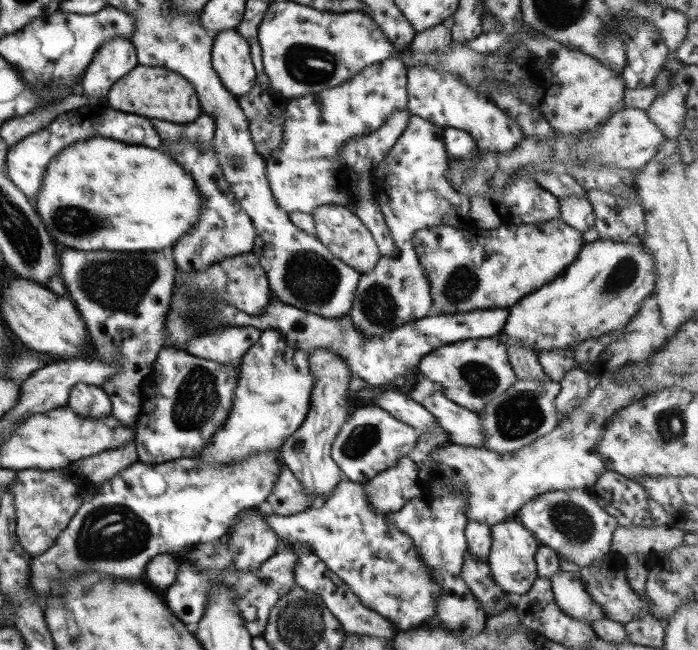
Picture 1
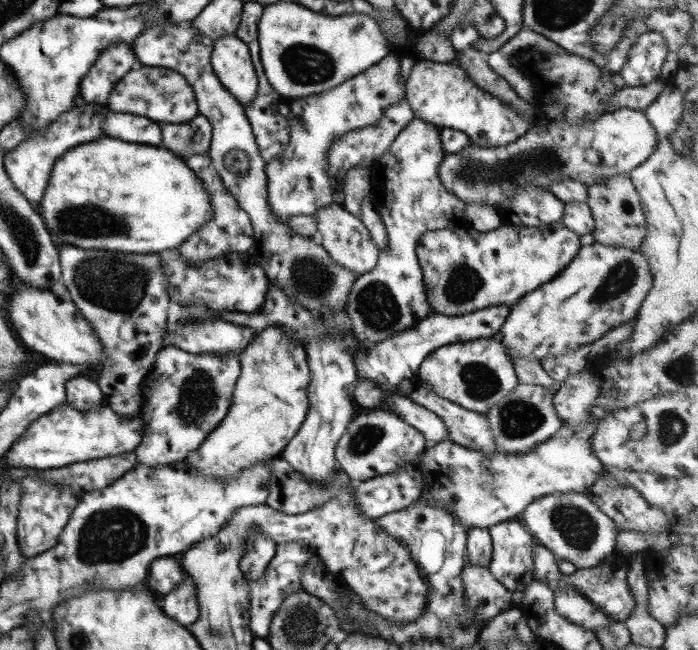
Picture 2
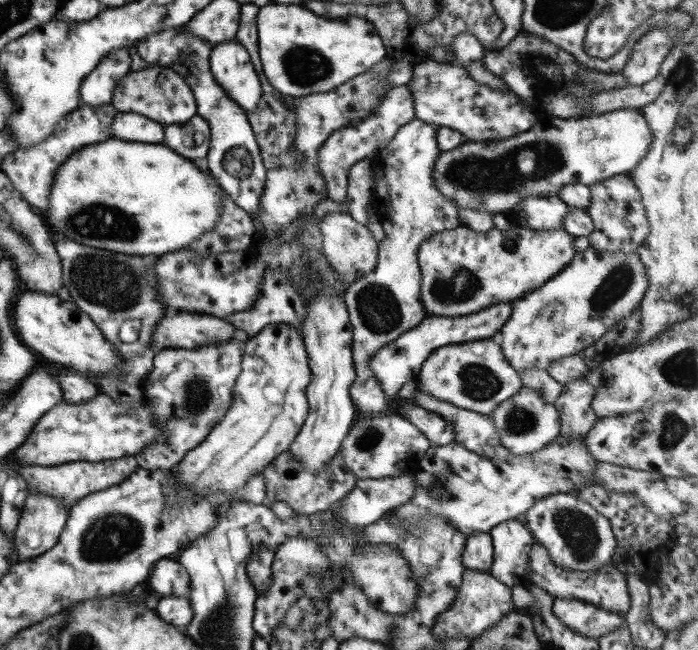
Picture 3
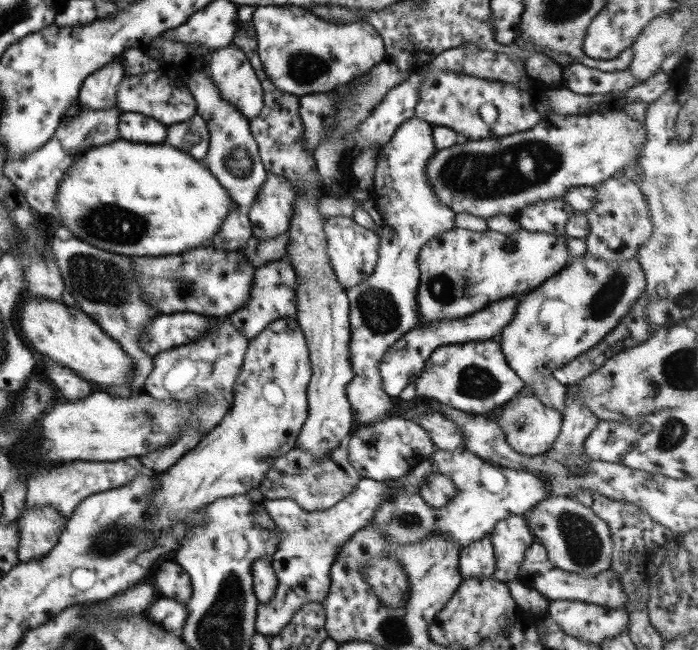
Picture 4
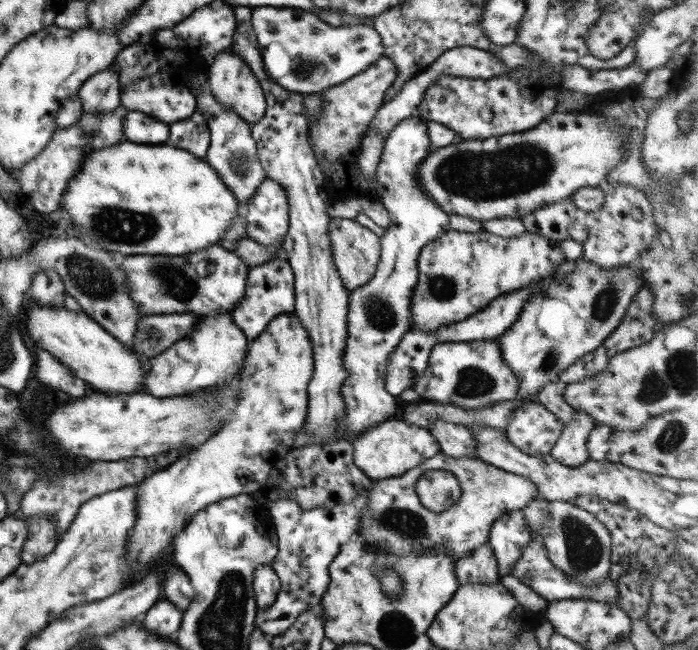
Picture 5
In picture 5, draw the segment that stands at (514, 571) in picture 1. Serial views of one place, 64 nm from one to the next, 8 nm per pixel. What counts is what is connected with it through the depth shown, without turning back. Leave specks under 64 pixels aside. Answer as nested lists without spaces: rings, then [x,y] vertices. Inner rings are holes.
[[[519,510],[505,512],[491,524],[487,542],[496,558],[499,579],[511,575],[513,564],[521,556],[523,546],[531,540],[532,533]]]

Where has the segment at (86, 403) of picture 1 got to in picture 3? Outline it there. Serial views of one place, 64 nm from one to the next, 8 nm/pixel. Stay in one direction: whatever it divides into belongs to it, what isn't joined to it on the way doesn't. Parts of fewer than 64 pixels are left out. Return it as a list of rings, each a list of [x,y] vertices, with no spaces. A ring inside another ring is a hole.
[[[61,368],[57,373],[57,379],[59,379],[62,401],[69,405],[84,404],[99,396],[97,385],[87,376]]]

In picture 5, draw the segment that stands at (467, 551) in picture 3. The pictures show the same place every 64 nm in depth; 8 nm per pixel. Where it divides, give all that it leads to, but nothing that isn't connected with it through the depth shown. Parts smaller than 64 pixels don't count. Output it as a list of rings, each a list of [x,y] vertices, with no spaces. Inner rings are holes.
[[[485,541],[479,547],[469,551],[467,555],[456,559],[453,573],[455,573],[458,585],[465,583],[497,583],[499,578],[496,558],[489,543]]]

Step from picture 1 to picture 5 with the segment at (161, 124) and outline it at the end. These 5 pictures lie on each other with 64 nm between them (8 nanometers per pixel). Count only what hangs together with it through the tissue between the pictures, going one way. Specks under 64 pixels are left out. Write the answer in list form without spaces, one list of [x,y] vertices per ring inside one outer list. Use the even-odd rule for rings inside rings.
[[[196,109],[189,118],[168,125],[167,144],[187,150],[197,158],[204,158],[209,146],[209,132],[205,119]]]

